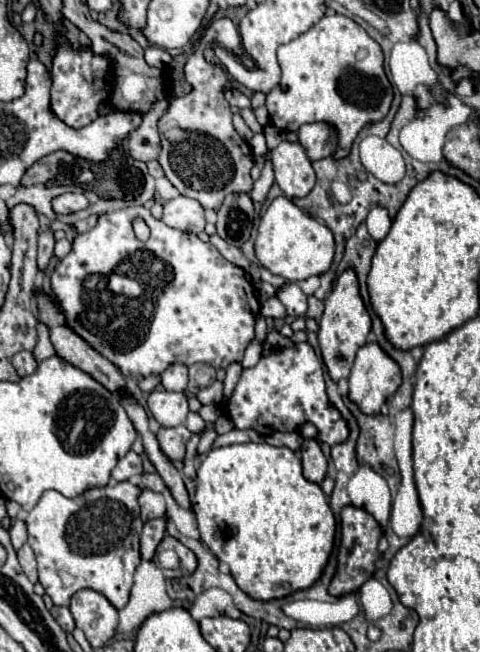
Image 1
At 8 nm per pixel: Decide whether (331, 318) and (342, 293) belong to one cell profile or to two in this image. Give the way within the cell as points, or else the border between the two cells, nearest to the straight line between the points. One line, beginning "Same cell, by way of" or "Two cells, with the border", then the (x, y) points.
Same cell, by way of (331, 306)

